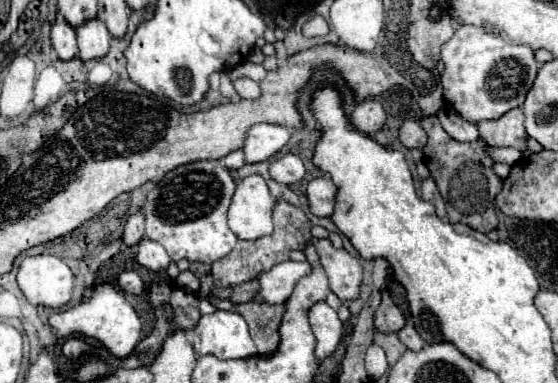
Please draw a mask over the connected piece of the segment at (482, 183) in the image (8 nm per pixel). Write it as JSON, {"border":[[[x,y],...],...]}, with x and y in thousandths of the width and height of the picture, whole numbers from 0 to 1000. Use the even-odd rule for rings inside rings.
{"border":[[[767,303],[756,319],[756,334],[767,350],[767,371],[756,386],[760,397],[760,423],[771,439],[771,454],[799,527],[803,569],[810,585],[828,580],[839,585],[842,595],[875,611],[892,590],[892,569],[885,554],[885,517],[900,496],[900,470],[885,454],[882,444],[882,418],[871,407],[871,376],[864,366],[846,371],[846,376],[828,376],[817,371],[789,324],[781,303]]]}

